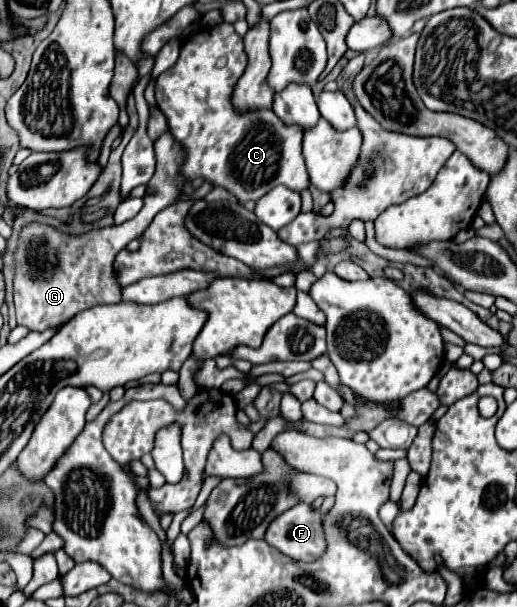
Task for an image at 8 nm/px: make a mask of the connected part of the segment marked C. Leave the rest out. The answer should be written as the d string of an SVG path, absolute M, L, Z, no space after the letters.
M221 23L209 31L199 33L191 41L183 43L181 55L177 63L167 69L167 73L157 77L157 87L155 87L155 99L161 111L165 113L169 121L169 131L171 135L183 143L187 151L187 159L181 167L183 175L191 181L195 177L205 177L207 181L213 181L217 187L225 187L233 195L237 195L239 203L253 199L257 201L263 197L267 191L271 191L277 185L285 185L297 193L303 189L309 189L309 177L301 153L301 141L303 141L303 131L299 127L287 127L279 117L275 117L273 111L257 111L257 113L235 113L231 109L231 93L245 71L247 65L247 55L243 53L243 39L235 33L231 23Z

